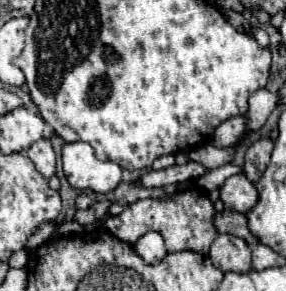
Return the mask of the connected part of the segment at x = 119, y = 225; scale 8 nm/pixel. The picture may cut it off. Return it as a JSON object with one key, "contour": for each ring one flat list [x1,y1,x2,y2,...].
{"contour":[[185,190,179,192,173,200,139,200,135,204,129,204,119,216,107,218,103,226,123,242,135,244,137,238,141,238,145,232,155,230,165,238,167,252,181,252,181,250,193,250,199,254,207,254,213,238,217,236,213,228,213,214,215,208,211,200,207,198,207,192,201,194,199,190]]}

